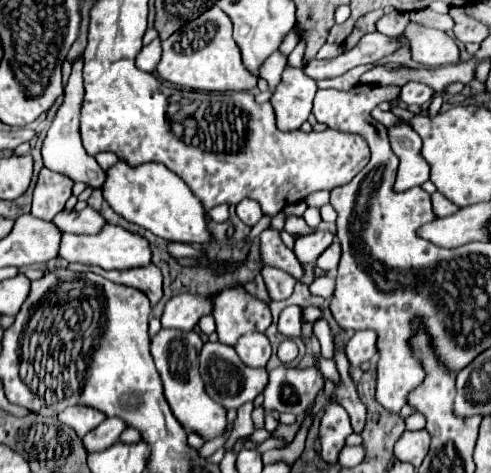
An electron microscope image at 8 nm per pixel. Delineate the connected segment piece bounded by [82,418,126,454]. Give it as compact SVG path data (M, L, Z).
M106 418L96 430L92 430L84 436L82 442L84 442L86 452L88 454L98 454L98 452L110 448L112 444L118 442L118 436L122 434L124 428L126 428L124 422L120 422L118 418Z

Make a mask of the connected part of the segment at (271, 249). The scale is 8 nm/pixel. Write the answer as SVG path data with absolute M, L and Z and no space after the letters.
M268 228L260 234L260 258L264 264L276 266L276 268L288 272L290 276L294 276L296 280L300 280L304 274L302 264L296 260L294 252L282 244L280 232L276 232L276 230Z

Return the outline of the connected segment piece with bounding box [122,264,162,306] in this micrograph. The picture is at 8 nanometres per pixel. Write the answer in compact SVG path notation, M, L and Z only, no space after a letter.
M154 264L136 270L124 270L124 274L126 274L126 284L122 286L132 286L142 290L150 298L152 306L158 304L158 300L162 298L162 272Z

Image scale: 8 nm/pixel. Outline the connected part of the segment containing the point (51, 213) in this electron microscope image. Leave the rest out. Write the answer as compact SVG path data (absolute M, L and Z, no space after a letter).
M43 167L38 174L32 198L32 214L40 220L52 220L72 196L72 180Z

